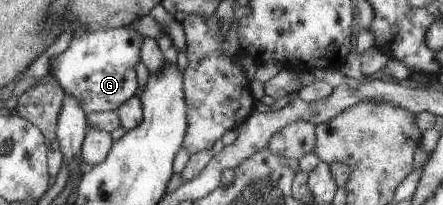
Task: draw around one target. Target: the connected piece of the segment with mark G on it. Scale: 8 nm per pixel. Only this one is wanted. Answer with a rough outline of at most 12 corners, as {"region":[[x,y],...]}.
{"region":[[76,27],[49,73],[83,113],[138,91],[144,37]]}

